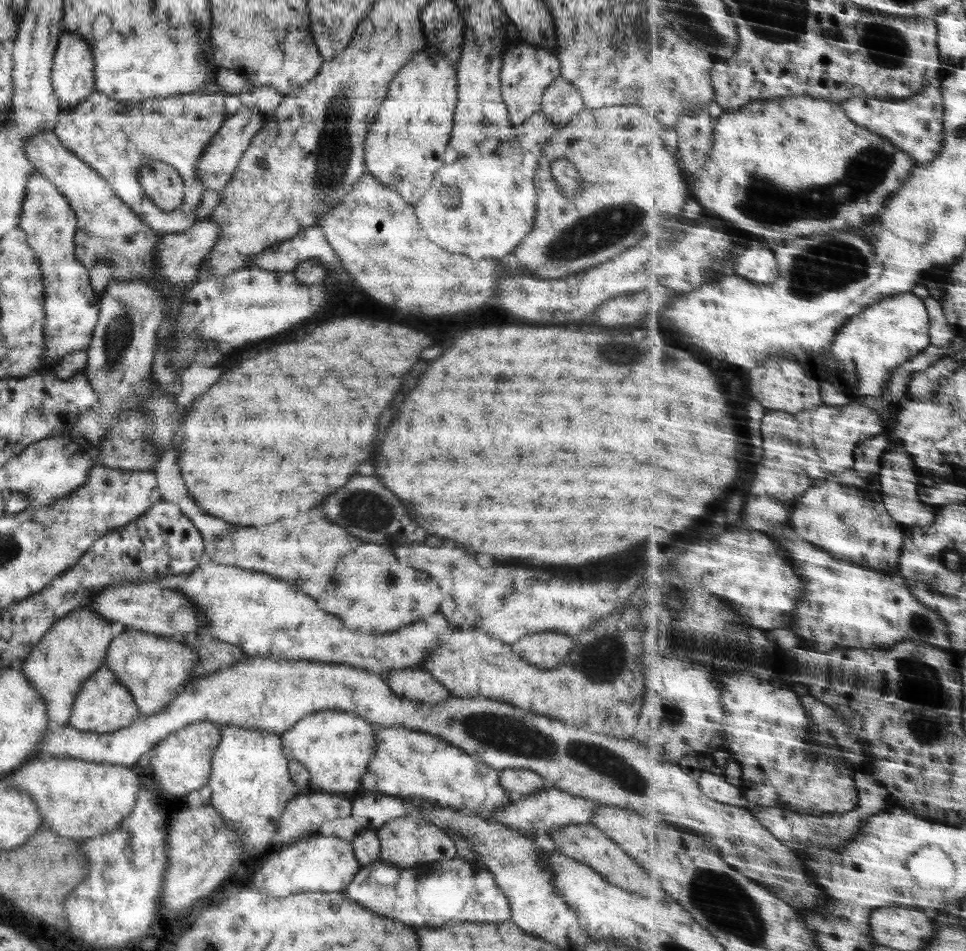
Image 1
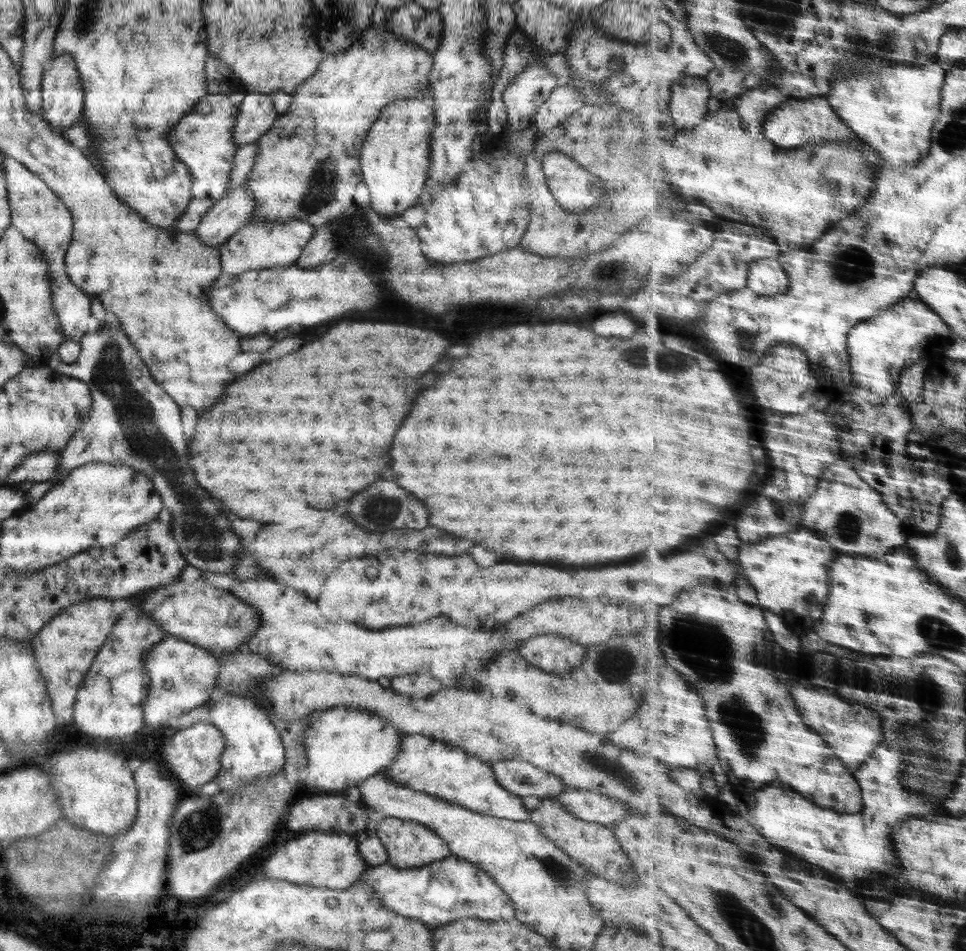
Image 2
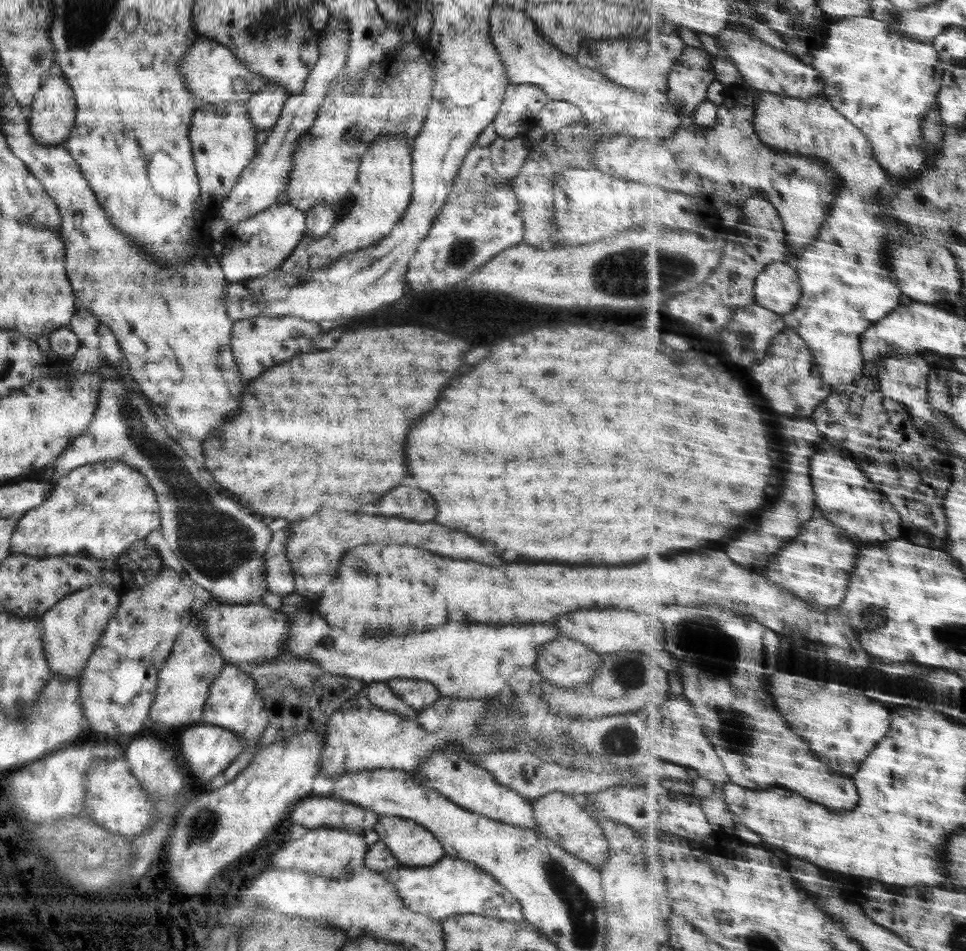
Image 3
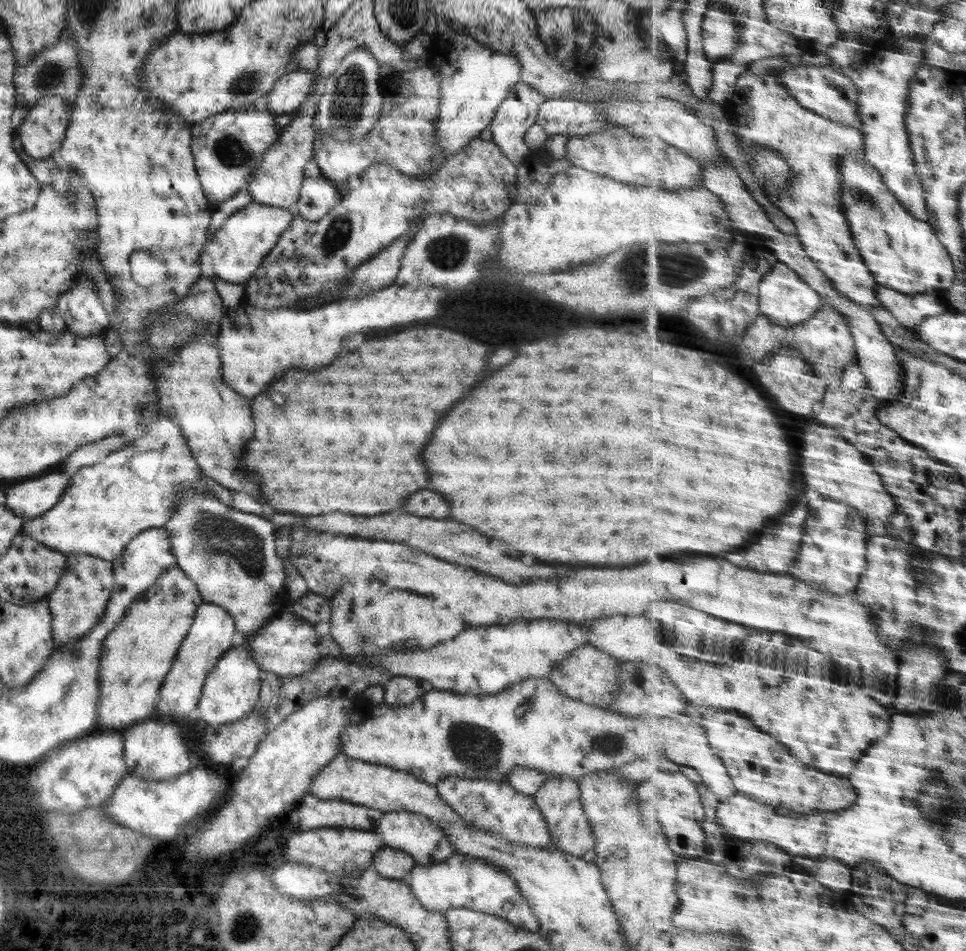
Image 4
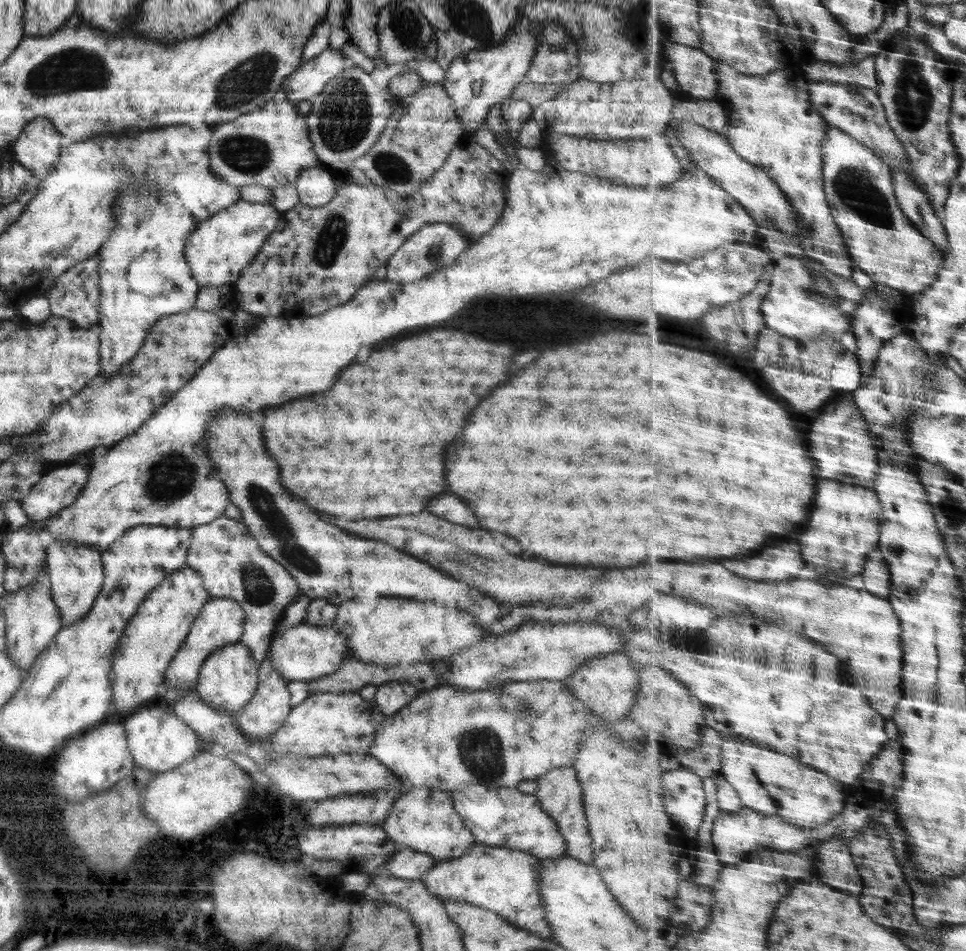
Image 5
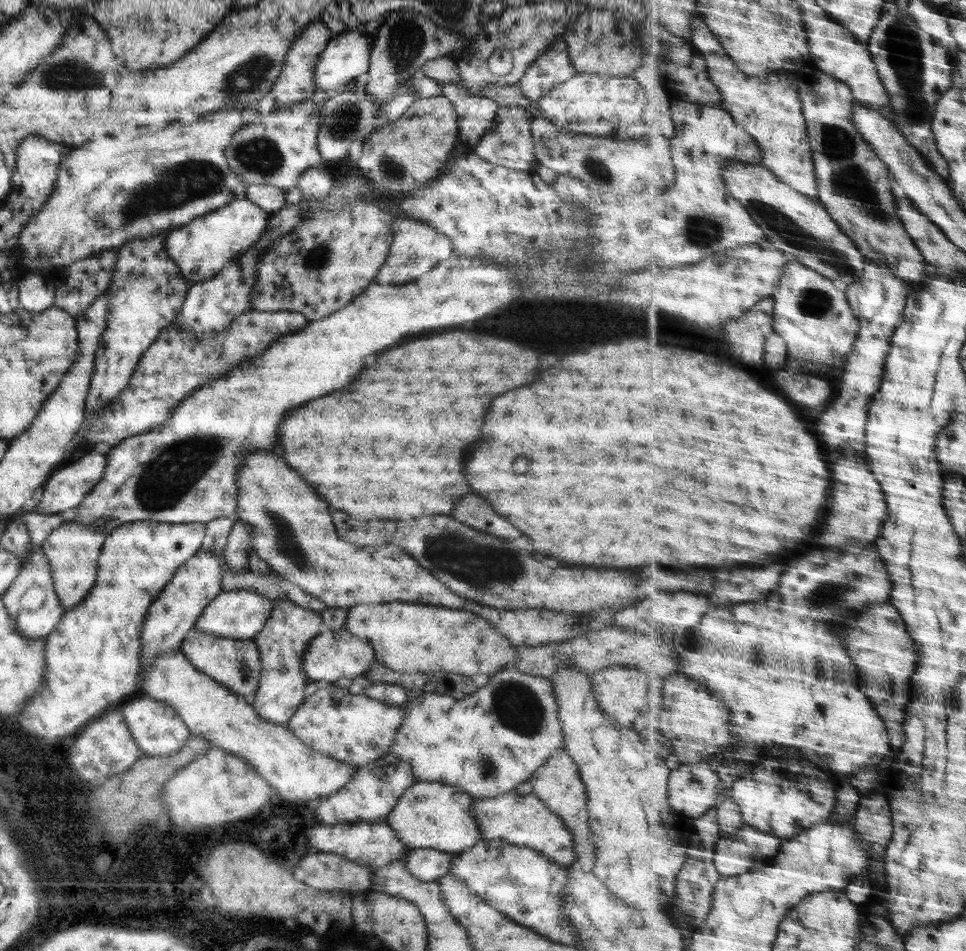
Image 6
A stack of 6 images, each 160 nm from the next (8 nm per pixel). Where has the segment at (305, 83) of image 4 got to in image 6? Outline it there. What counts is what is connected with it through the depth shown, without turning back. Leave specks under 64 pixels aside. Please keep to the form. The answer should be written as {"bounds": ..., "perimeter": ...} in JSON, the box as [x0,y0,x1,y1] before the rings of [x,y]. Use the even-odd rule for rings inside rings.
{"bounds":[313,28,371,93],"perimeter":[[[360,28],[331,36],[315,63],[313,82],[317,90],[337,93],[346,86],[345,84],[349,85],[353,78],[367,72],[367,58],[369,58],[371,45],[371,33],[368,30],[362,31]]]}

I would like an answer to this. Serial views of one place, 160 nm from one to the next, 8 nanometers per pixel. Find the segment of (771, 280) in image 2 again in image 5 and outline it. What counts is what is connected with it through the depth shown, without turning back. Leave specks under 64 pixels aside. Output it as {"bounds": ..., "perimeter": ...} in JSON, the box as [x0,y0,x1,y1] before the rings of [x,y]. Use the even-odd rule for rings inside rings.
{"bounds":[762,257,852,340],"perimeter":[[[796,257],[774,262],[774,273],[769,294],[764,298],[762,310],[766,326],[780,332],[783,336],[807,340],[828,334],[841,340],[845,332],[852,330],[852,324],[844,312],[833,308],[830,300],[820,291],[808,268]]]}

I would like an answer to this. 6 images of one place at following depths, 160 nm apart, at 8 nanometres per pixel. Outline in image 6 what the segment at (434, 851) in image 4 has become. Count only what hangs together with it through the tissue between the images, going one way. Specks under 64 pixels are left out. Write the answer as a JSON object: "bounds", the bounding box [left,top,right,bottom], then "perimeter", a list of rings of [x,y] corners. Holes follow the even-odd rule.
{"bounds":[383,780,480,855],"perimeter":[[[416,780],[399,796],[383,822],[394,830],[394,835],[408,849],[430,848],[454,855],[472,847],[480,839],[477,828],[480,822],[471,810],[472,801],[473,798],[459,788]]]}

